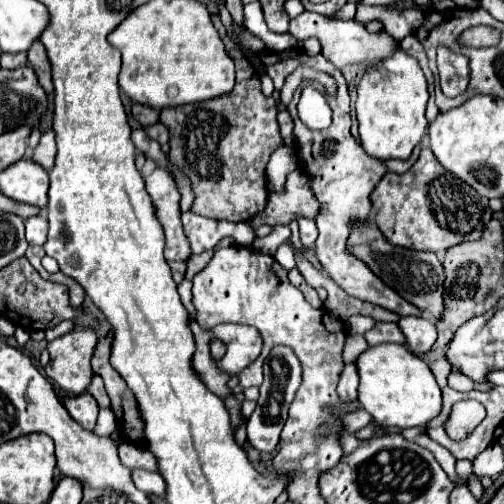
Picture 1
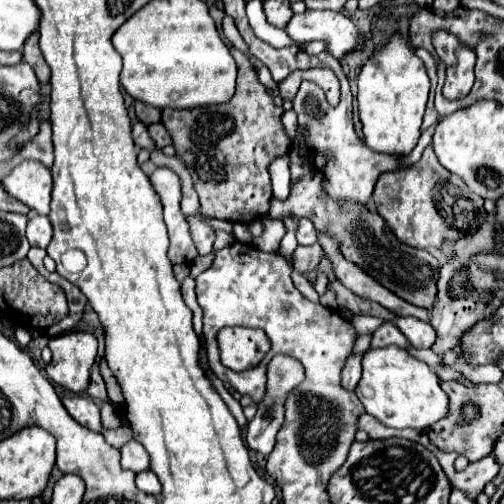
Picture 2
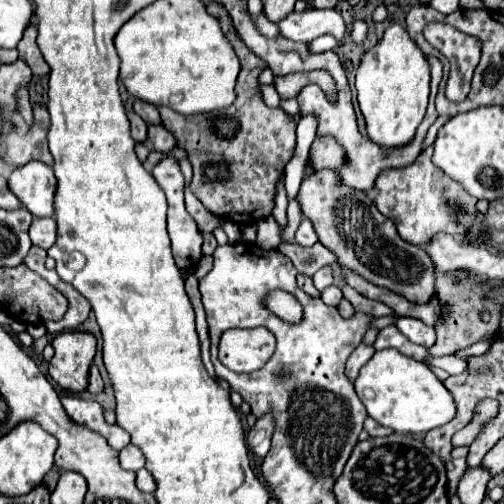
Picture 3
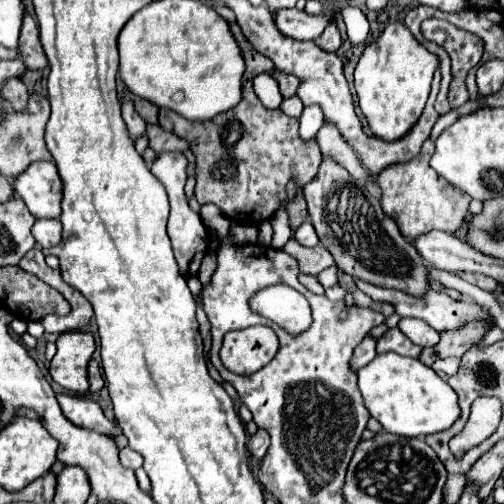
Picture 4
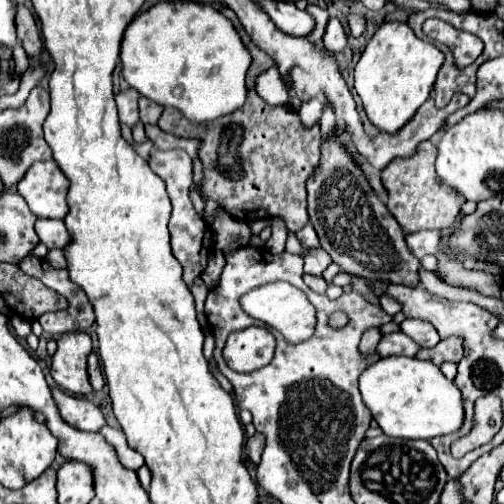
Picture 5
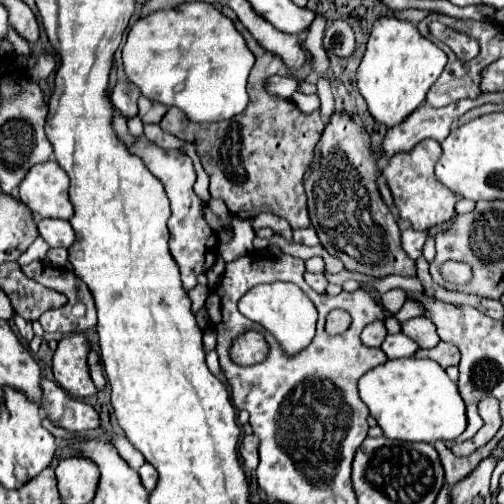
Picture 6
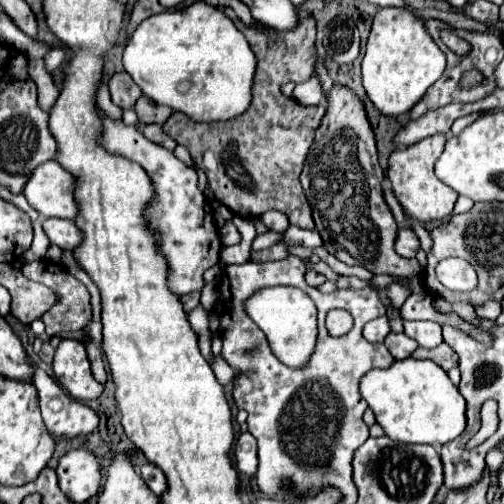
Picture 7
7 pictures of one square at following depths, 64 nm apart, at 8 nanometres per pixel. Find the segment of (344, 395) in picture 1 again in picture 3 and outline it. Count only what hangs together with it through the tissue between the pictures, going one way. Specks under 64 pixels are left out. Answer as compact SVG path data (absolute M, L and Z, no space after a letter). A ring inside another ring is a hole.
M360 344L360 346L350 354L350 358L348 358L348 362L346 362L346 376L350 378L350 382L356 382L360 368L366 364L366 360L370 360L372 354L374 354L374 348L372 348L372 346L364 346L364 344Z

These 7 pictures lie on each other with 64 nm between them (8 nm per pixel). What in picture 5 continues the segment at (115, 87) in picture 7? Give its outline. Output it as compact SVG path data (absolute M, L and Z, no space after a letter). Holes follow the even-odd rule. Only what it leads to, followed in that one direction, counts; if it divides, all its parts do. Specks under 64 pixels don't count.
M128 88L120 94L116 94L116 104L118 104L118 114L120 114L120 122L126 124L128 128L134 128L140 118L138 118L138 94Z

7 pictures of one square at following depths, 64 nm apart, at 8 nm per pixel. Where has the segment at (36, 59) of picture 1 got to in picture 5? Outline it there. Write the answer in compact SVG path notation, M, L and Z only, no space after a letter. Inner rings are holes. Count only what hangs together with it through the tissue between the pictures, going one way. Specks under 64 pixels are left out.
M18 6L18 14L16 14L16 30L18 30L18 40L22 42L22 48L26 50L26 54L30 58L36 58L42 54L42 40L40 40L40 32L36 26L36 20L32 16L32 12L24 6Z

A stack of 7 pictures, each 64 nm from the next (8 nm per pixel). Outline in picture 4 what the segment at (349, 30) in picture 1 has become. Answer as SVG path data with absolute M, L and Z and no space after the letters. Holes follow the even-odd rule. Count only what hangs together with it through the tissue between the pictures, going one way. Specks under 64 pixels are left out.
M290 8L290 10L280 10L274 20L284 36L294 40L314 40L334 20L334 14L324 10L320 16L312 16L308 12Z

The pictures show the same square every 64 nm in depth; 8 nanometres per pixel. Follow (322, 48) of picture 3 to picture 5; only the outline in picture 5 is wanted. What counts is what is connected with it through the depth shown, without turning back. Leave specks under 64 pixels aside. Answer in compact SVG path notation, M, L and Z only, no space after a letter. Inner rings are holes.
M326 30L326 34L324 34L324 48L328 52L342 52L346 46L348 46L348 40L344 40L342 34L338 34L338 32L334 34L334 32Z

